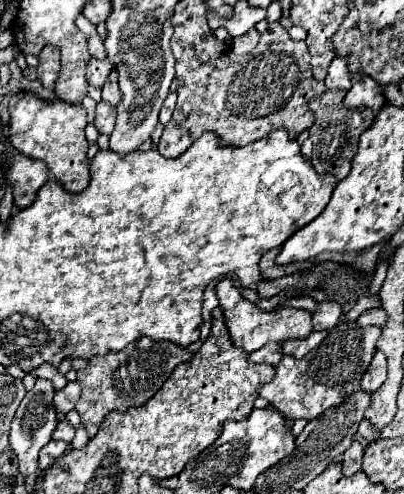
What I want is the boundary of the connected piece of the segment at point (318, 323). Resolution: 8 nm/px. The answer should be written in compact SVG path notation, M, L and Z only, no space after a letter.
M319 301L315 311L311 313L313 329L315 331L327 331L339 323L341 317L341 305L335 301Z

